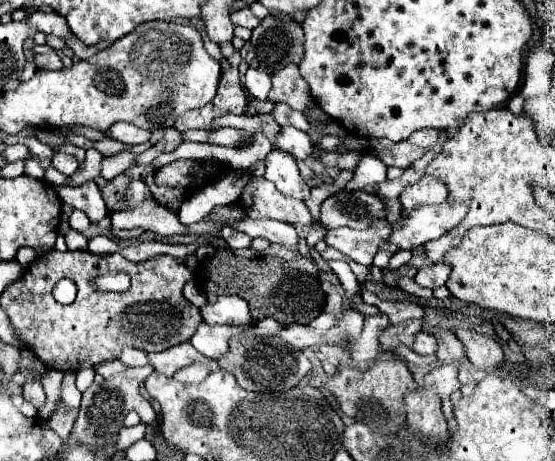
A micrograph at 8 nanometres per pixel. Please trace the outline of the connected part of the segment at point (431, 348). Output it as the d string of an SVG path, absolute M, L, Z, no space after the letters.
M420 331L416 335L416 341L410 345L410 349L418 355L432 355L436 351L436 339L432 333L426 333L426 331Z

